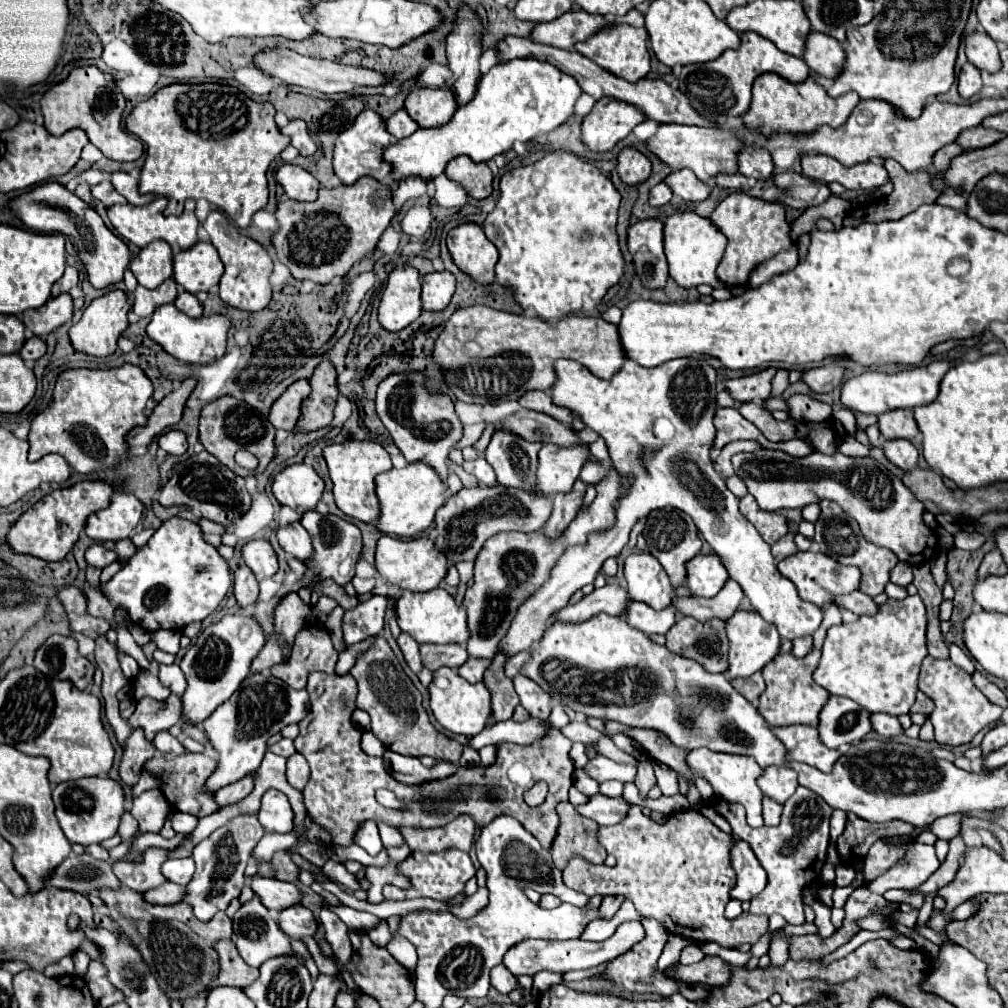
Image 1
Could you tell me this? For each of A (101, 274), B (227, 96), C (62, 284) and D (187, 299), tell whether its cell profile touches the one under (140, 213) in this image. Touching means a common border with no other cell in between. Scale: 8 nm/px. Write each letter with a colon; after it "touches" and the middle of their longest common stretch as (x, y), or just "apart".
A: touches (119, 236)
B: touches (162, 196)
C: apart
D: apart

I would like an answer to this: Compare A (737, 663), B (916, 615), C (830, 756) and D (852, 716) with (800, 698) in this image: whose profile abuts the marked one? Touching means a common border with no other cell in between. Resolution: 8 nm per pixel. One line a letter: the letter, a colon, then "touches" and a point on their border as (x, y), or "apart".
A: touches (770, 660)
B: touches (817, 682)
C: touches (796, 724)
D: touches (821, 711)

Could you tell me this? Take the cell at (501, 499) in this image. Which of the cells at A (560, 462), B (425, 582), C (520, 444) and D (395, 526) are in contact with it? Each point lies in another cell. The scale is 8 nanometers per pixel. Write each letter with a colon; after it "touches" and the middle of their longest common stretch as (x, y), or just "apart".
A: touches (543, 493)
B: touches (440, 552)
C: touches (516, 487)
D: touches (439, 508)

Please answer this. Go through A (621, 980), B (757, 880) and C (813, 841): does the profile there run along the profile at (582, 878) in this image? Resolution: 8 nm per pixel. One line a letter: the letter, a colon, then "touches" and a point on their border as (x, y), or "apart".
A: touches (654, 919)
B: touches (731, 866)
C: touches (758, 914)

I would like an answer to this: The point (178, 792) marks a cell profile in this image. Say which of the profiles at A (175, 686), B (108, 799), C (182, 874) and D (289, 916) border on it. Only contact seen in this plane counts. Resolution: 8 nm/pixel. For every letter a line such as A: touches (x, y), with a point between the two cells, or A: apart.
A: apart
B: apart
C: apart
D: apart

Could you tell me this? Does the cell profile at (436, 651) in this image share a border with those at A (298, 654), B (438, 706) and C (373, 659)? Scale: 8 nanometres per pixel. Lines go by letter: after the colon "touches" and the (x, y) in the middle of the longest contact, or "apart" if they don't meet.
A: apart
B: touches (446, 667)
C: apart

